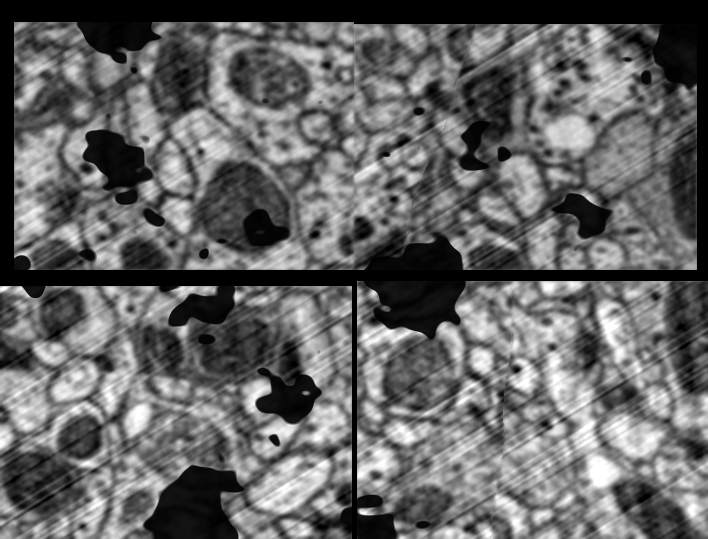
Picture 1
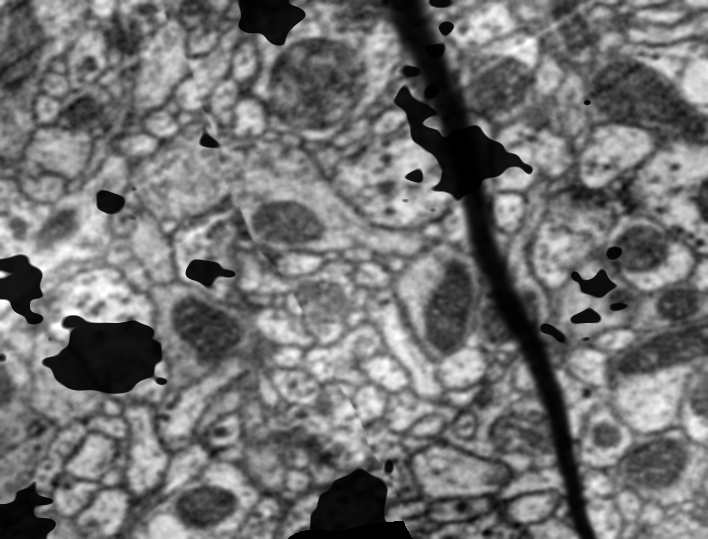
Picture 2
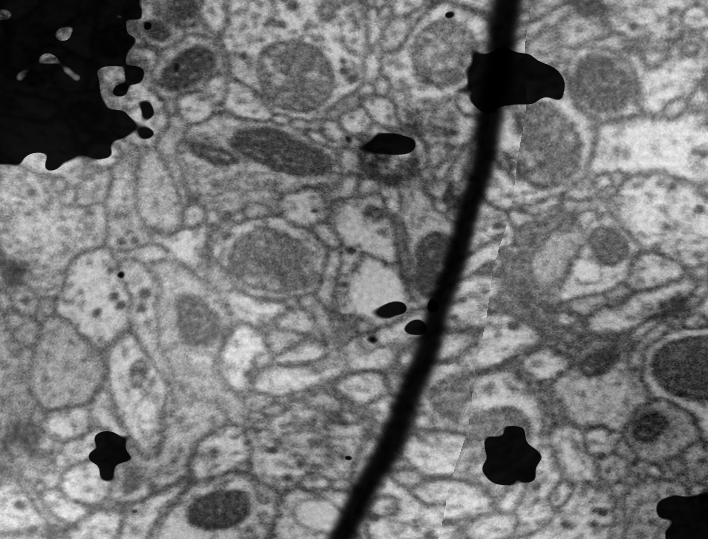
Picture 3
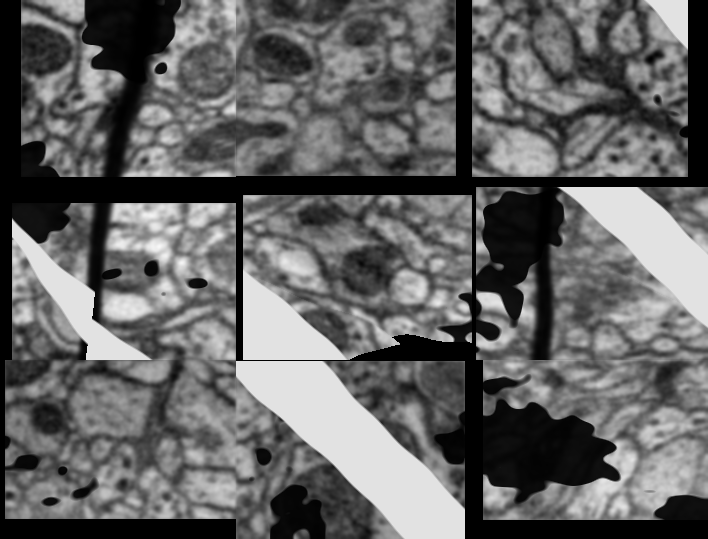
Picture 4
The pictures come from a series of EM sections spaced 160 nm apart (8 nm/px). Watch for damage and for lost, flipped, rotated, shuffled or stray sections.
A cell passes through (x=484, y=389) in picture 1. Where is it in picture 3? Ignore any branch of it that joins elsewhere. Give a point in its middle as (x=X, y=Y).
(x=241, y=103)

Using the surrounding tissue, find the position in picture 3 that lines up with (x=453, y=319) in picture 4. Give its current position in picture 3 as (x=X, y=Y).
(x=24, y=517)

